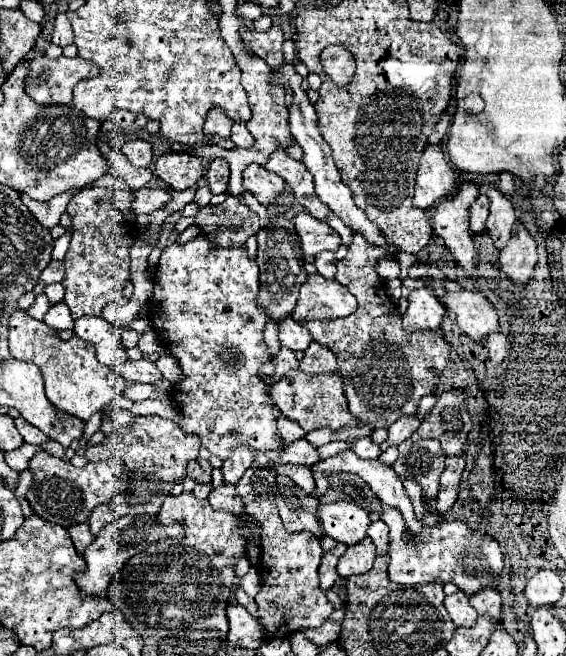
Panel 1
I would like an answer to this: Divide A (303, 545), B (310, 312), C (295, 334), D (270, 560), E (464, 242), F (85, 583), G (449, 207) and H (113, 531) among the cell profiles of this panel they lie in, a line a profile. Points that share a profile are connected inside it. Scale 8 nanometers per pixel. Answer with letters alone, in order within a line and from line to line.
A D
B
C
E G
F H

